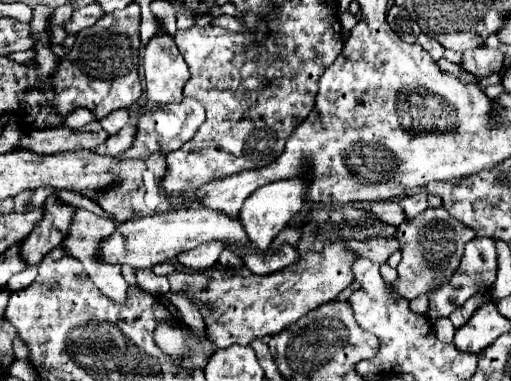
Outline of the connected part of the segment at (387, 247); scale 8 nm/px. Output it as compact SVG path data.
M372 236L372 240L348 240L348 248L352 248L360 258L368 258L376 264L386 264L388 258L400 250L400 240L392 238L392 240L384 240L378 236Z

